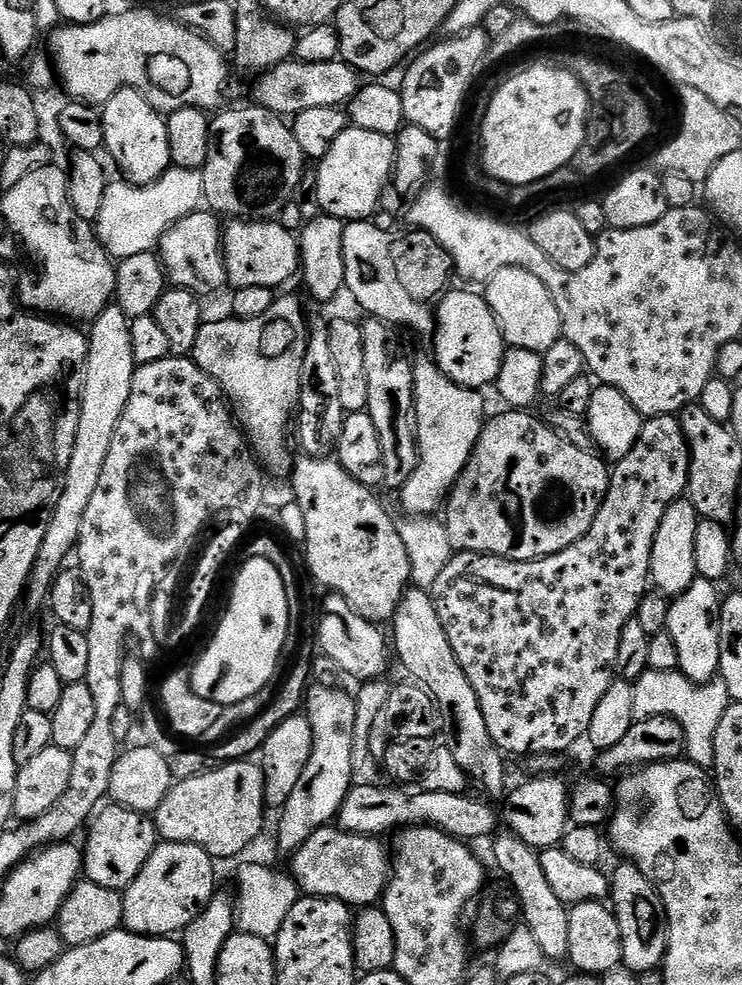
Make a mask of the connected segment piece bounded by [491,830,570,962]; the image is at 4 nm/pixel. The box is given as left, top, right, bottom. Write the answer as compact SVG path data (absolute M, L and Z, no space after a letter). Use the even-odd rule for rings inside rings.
M507 830L501 831L492 842L492 856L496 859L501 874L505 876L501 877L507 881L517 898L520 899L523 927L528 928L530 934L534 934L534 939L538 941L538 947L542 949L545 961L567 961L570 950L570 938L567 930L570 926L569 905L564 904L558 898L558 894L554 894L554 890L551 889L550 882L547 881L546 874L542 871L540 852Z

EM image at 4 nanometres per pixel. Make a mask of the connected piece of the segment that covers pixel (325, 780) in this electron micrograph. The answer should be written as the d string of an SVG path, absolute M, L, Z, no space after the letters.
M313 687L306 697L306 715L312 728L312 753L294 794L279 809L280 825L276 828L276 844L285 854L298 849L320 828L329 827L337 819L346 796L354 785L354 730L356 702L351 695L336 688Z

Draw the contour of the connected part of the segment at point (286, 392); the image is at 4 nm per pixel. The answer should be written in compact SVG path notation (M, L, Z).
M281 295L262 318L227 319L209 319L198 330L191 359L224 391L234 419L261 469L269 477L277 476L287 481L294 467L288 436L290 440L290 425L300 402L302 358L306 358L309 317L304 317L298 297Z

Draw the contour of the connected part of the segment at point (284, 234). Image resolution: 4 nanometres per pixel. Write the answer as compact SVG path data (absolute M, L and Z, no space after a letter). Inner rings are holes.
M229 219L222 228L222 263L227 283L233 289L245 288L246 286L266 286L267 288L279 289L279 284L284 284L292 275L297 275L301 267L300 246L294 232L283 228L280 222L265 222L262 220L237 220Z

